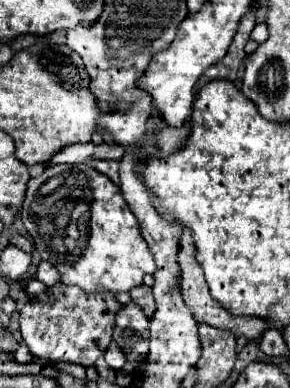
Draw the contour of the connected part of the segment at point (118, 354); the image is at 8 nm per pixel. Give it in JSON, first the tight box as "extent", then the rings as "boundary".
{"extent":[104,343,126,371],"boundary":[[[110,343],[110,345],[108,345],[108,351],[106,351],[104,359],[106,359],[106,363],[108,363],[114,371],[120,371],[120,369],[124,367],[124,363],[126,363],[126,357],[124,357],[124,353],[120,351],[120,347],[116,347],[116,343]]]}

